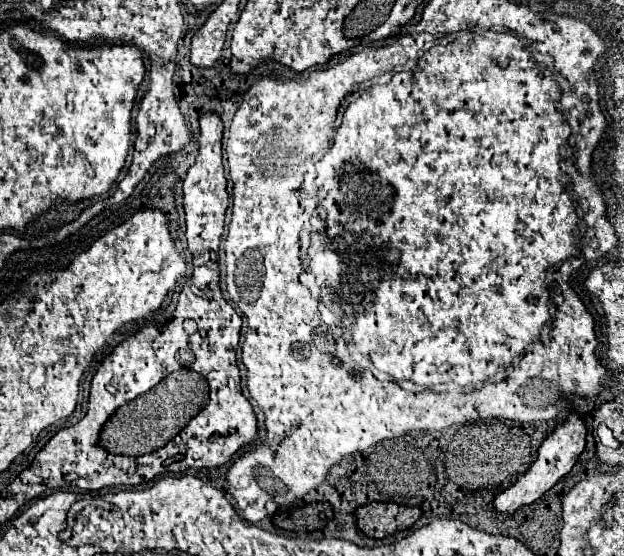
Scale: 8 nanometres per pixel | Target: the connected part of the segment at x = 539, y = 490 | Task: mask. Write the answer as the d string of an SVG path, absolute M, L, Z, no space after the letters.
M571 412L563 424L557 424L555 430L541 442L539 450L537 450L537 460L531 464L531 468L521 474L517 478L517 482L513 486L509 486L507 490L499 492L493 500L493 508L499 514L515 514L521 506L533 504L537 498L541 498L559 478L563 478L565 474L569 474L569 470L573 468L573 464L577 462L579 454L585 448L585 436L587 436L587 426L583 422L583 418L575 412Z

